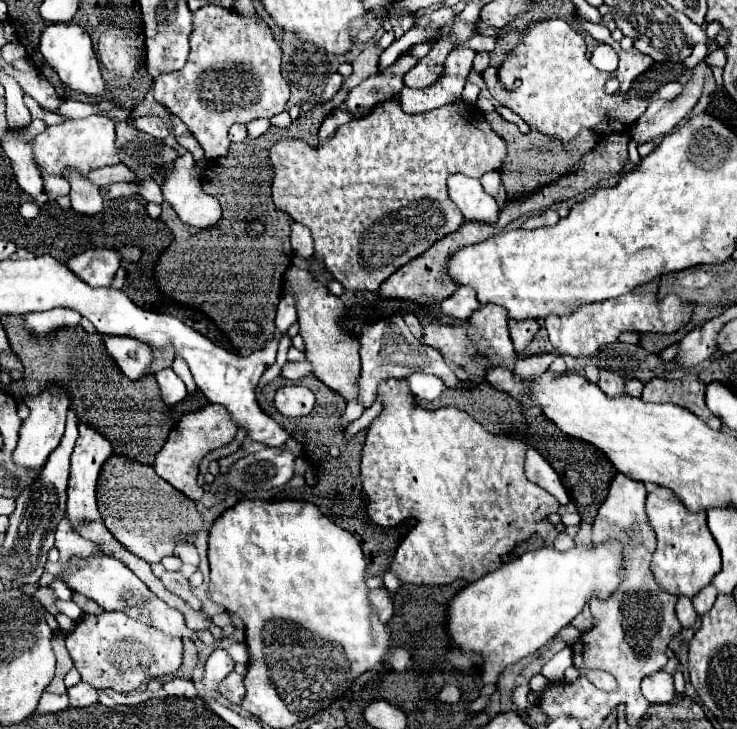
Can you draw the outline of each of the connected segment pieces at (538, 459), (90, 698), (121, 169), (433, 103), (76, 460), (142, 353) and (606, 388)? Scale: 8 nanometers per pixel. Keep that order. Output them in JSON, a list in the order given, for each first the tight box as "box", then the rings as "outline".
[{"box":[525,443,569,505],"outline":[[[529,443],[527,457],[525,457],[525,475],[535,481],[539,487],[547,489],[561,505],[569,503],[569,493],[565,491],[557,471],[547,463],[547,459],[541,455],[541,451]]]},{"box":[67,683,99,707],"outline":[[[77,683],[75,687],[67,689],[67,695],[69,695],[69,703],[71,707],[89,707],[89,705],[95,705],[99,701],[99,695],[97,695],[97,689],[87,685],[87,683]]]},{"box":[87,163,135,185],"outline":[[[123,163],[115,165],[115,167],[103,167],[97,171],[91,171],[87,175],[87,179],[93,185],[109,185],[109,183],[117,183],[117,181],[127,181],[133,183],[135,181],[135,173],[131,173],[131,169],[127,169]]]},{"box":[399,47,475,115],"outline":[[[465,47],[453,49],[445,61],[443,75],[431,87],[427,89],[403,87],[401,89],[399,93],[401,109],[409,115],[419,115],[419,113],[439,109],[445,103],[461,99],[461,91],[473,67],[473,57],[475,57],[473,49],[465,49]]]},{"box":[67,425,113,529],"outline":[[[79,425],[79,439],[75,443],[73,455],[71,455],[71,475],[69,475],[69,489],[67,489],[67,519],[73,529],[85,523],[103,521],[99,509],[97,509],[97,479],[103,463],[113,455],[111,443],[107,443],[105,437],[99,437],[93,429],[87,429],[85,425]]]},{"box":[103,337,153,381],"outline":[[[103,337],[103,341],[107,353],[131,381],[139,381],[149,375],[145,371],[153,363],[153,351],[147,345],[131,337]]]},{"box":[599,369,627,399],"outline":[[[605,369],[599,371],[599,389],[607,397],[611,397],[611,399],[617,399],[617,397],[625,397],[627,395],[625,393],[625,381],[617,373],[605,371]]]}]

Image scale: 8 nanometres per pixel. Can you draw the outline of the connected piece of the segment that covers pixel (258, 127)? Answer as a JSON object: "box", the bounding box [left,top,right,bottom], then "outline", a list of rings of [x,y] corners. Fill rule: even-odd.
{"box":[247,119,269,137],"outline":[[[255,119],[251,123],[247,123],[247,131],[249,131],[249,137],[259,137],[263,135],[267,129],[269,129],[269,121],[267,119]]]}

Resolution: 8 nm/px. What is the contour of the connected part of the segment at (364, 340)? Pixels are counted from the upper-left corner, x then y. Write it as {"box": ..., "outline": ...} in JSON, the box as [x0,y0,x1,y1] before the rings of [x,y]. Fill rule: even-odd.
{"box":[359,315,461,409],"outline":[[[395,315],[391,319],[381,319],[375,325],[367,325],[359,337],[361,343],[361,375],[359,375],[359,394],[361,398],[372,402],[361,402],[365,409],[368,409],[377,397],[377,387],[381,381],[385,379],[403,379],[411,373],[433,373],[441,379],[445,379],[445,383],[451,389],[461,389],[461,381],[455,377],[455,373],[447,367],[447,363],[443,361],[441,353],[429,345],[423,347],[423,343],[411,335],[409,327],[405,325],[403,317]]]}

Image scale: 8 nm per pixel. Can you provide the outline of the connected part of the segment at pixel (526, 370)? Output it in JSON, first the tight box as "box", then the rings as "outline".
{"box":[513,353,557,381],"outline":[[[545,353],[545,355],[535,355],[535,357],[527,357],[527,359],[519,359],[515,363],[513,373],[521,379],[521,381],[531,381],[535,377],[539,377],[541,373],[545,373],[549,369],[549,365],[553,363],[557,355],[553,353]]]}

